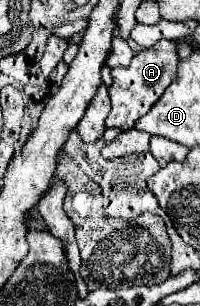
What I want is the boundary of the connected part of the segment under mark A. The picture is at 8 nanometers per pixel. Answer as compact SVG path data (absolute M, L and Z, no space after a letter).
M161 39L153 47L143 49L139 55L135 55L127 69L111 69L113 85L109 87L111 113L109 113L107 121L105 121L107 127L119 127L119 129L127 131L127 129L133 127L133 123L141 115L145 115L149 111L149 107L155 105L155 101L163 95L163 91L177 77L177 65L179 65L177 49L179 49L177 41Z

